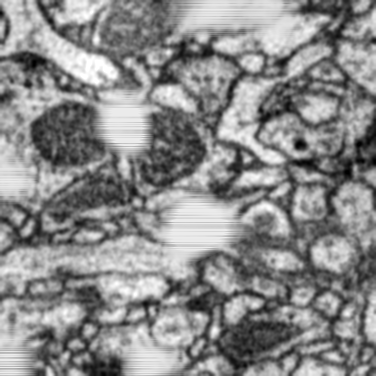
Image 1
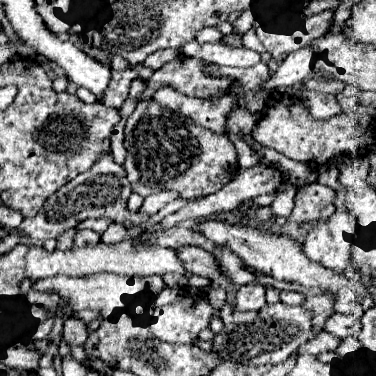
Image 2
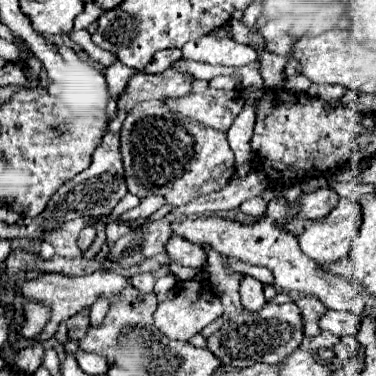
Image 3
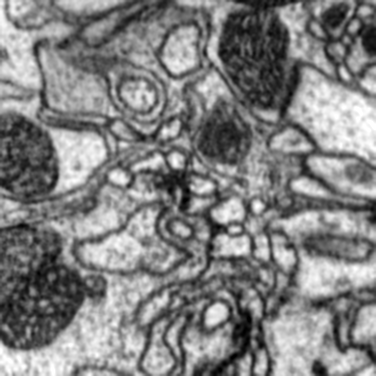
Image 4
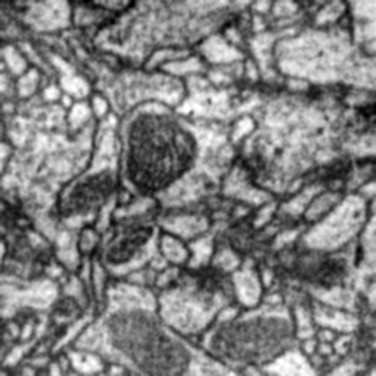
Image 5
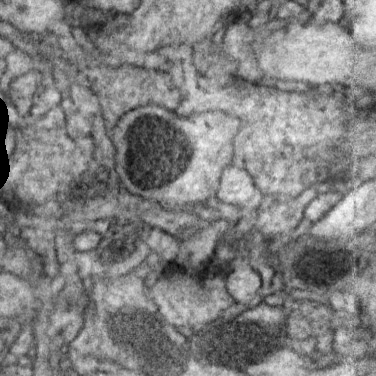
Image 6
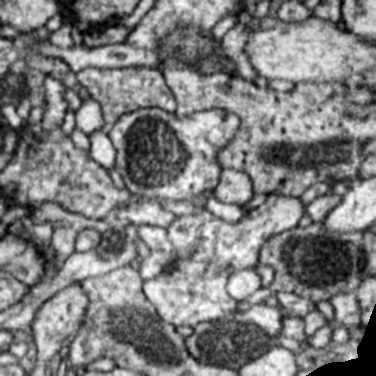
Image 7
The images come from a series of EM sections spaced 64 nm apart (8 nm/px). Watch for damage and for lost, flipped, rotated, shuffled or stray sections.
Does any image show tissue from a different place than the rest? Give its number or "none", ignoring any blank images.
4

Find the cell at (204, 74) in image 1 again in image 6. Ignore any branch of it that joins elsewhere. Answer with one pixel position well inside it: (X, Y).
(121, 89)

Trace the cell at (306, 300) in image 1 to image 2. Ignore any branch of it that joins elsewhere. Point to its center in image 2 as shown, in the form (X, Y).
(288, 297)

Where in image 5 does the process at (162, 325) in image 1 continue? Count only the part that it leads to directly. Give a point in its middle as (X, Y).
(189, 306)

